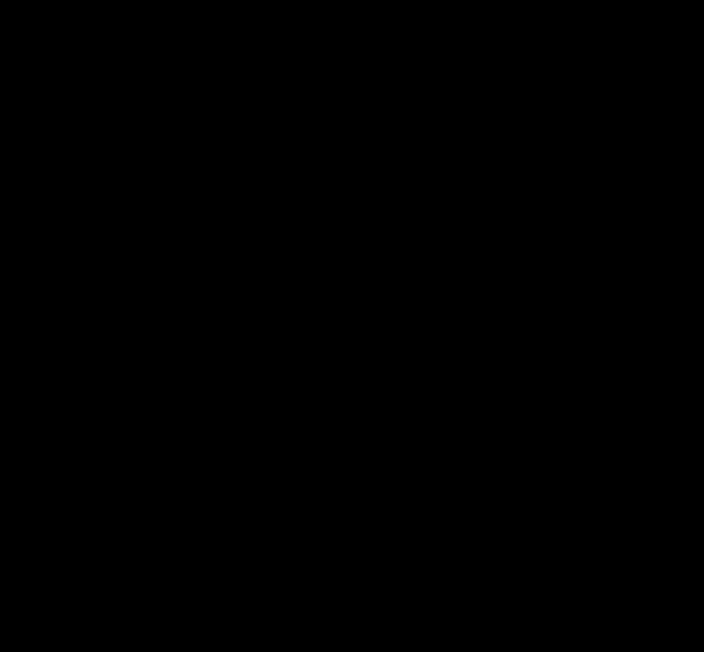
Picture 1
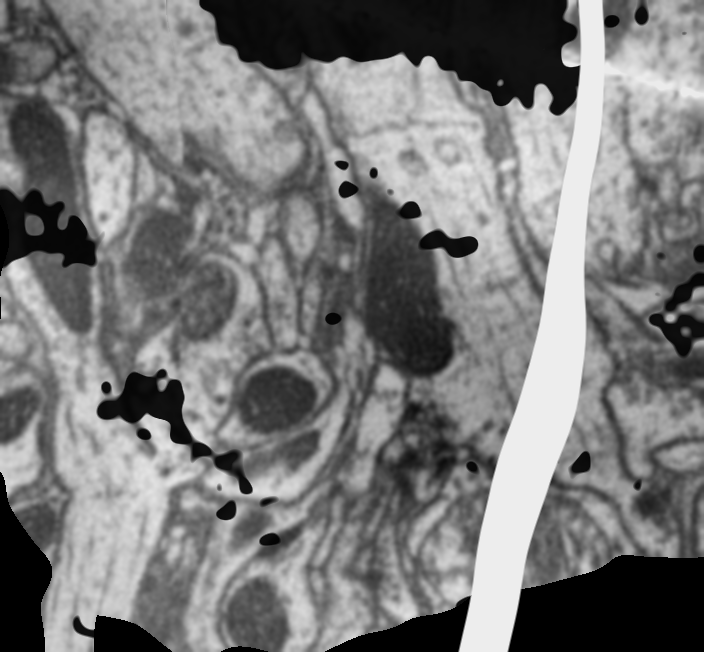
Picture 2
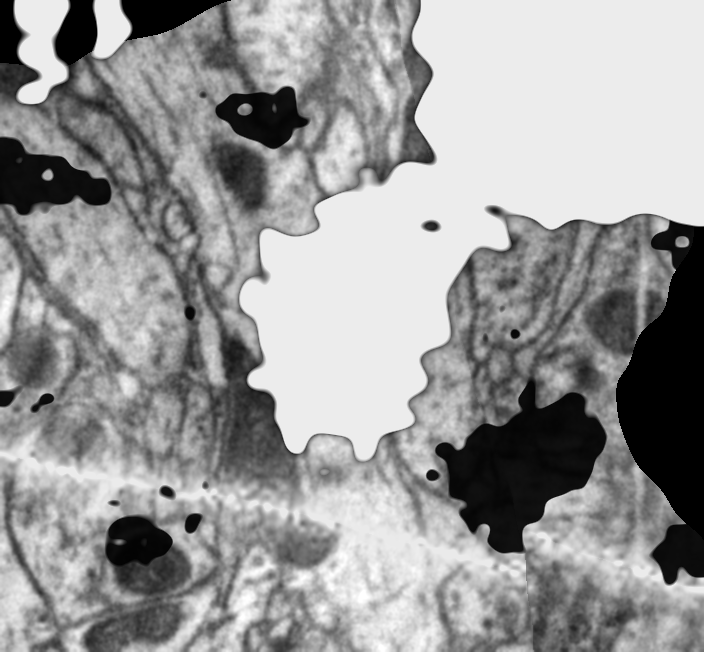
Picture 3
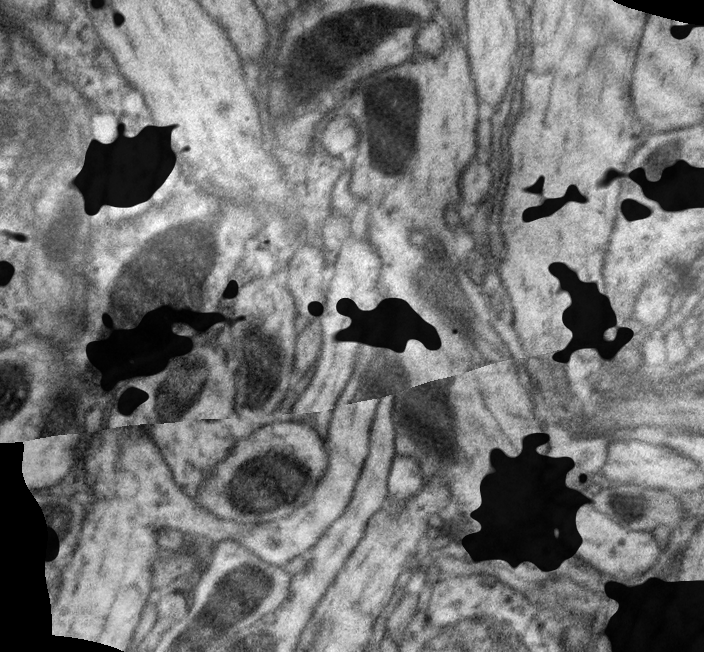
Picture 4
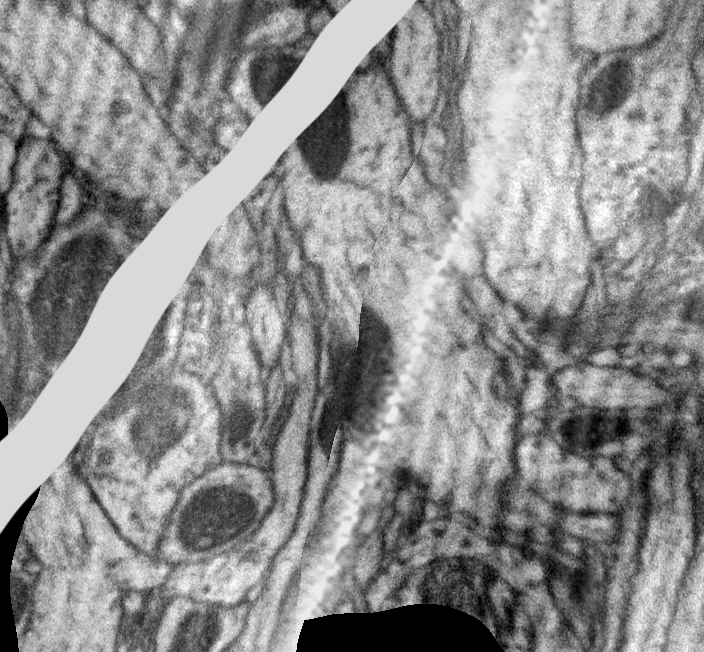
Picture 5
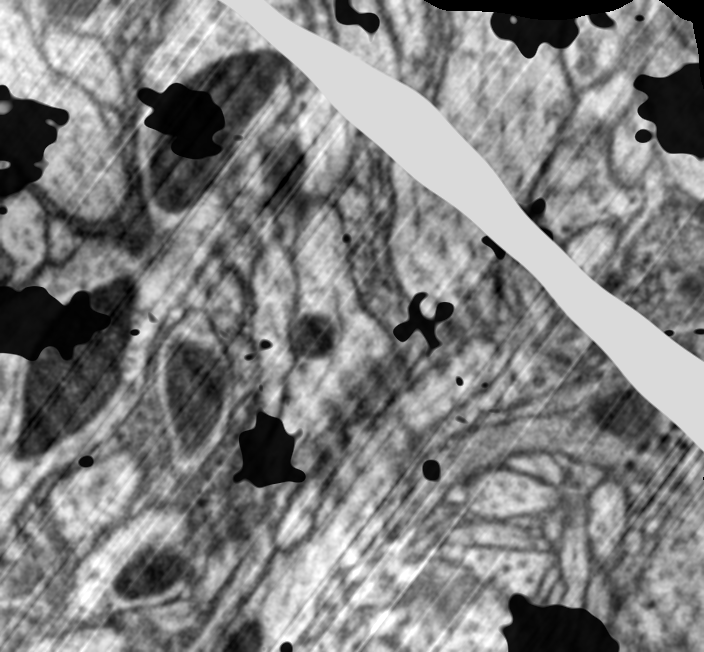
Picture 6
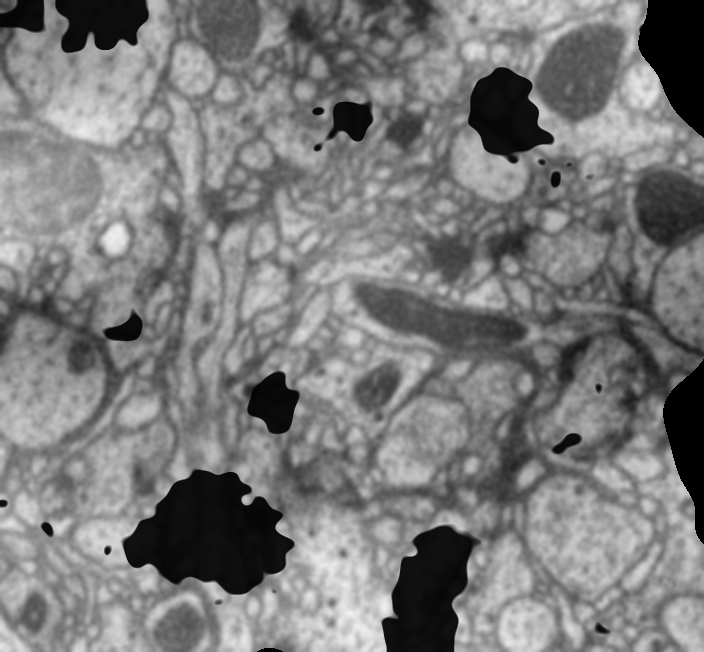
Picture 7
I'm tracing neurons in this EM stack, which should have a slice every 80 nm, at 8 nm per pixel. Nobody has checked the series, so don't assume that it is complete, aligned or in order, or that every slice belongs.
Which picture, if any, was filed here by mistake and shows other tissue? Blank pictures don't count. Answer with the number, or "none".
7

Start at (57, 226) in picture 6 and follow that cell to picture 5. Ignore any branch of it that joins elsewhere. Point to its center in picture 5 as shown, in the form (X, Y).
(70, 206)

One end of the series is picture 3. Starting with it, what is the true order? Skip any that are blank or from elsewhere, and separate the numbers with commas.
3, 2, 5, 4, 6

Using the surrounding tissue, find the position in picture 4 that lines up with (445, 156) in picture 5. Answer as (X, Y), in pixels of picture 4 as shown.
(494, 203)

